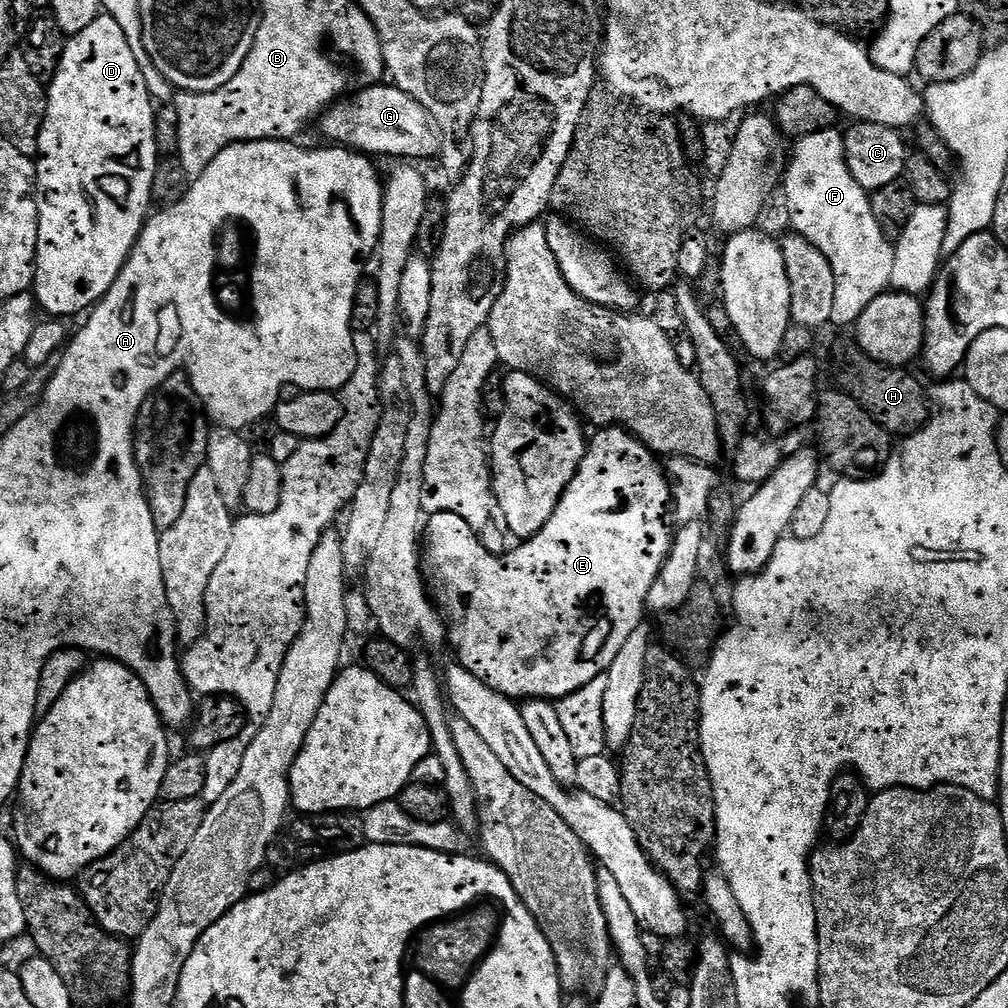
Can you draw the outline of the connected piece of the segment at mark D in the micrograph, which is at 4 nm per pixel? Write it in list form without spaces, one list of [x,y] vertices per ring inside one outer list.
[[[101,14],[94,22],[90,22],[90,26],[86,26],[86,30],[82,30],[65,43],[60,65],[55,76],[47,85],[46,91],[48,93],[48,109],[44,115],[40,140],[36,143],[38,155],[34,160],[36,165],[36,201],[40,215],[34,295],[37,305],[43,311],[45,308],[52,315],[49,317],[60,318],[56,316],[76,316],[79,312],[81,314],[87,313],[107,294],[110,286],[114,286],[118,274],[124,268],[124,263],[128,261],[129,254],[132,253],[136,239],[144,229],[144,221],[148,219],[150,209],[154,204],[152,187],[154,186],[154,174],[158,163],[156,139],[154,138],[156,112],[154,111],[152,96],[146,90],[146,78],[142,78],[142,70],[138,70],[138,62],[134,58],[133,52],[130,51],[130,42],[126,42],[126,34],[122,34],[118,22],[114,22],[114,18],[110,18],[107,14]]]

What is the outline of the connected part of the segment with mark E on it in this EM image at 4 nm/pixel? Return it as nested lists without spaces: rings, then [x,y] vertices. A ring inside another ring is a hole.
[[[604,426],[599,429],[600,432],[596,437],[591,437],[590,443],[587,445],[584,457],[582,462],[578,466],[578,470],[574,474],[574,478],[570,482],[570,486],[562,494],[562,498],[558,502],[558,506],[554,510],[554,514],[550,518],[550,522],[546,522],[544,529],[538,534],[534,534],[530,539],[517,543],[515,546],[516,549],[513,552],[508,552],[504,557],[495,556],[496,552],[493,549],[487,549],[485,546],[482,546],[479,535],[472,529],[470,525],[466,522],[462,522],[462,518],[458,518],[458,514],[434,514],[433,516],[428,516],[426,523],[422,528],[422,564],[423,564],[423,573],[424,579],[426,581],[426,587],[428,590],[428,595],[435,607],[438,609],[445,625],[446,625],[446,640],[452,648],[456,651],[455,659],[461,664],[466,670],[470,670],[470,674],[474,674],[474,678],[482,678],[482,682],[486,682],[486,686],[490,686],[494,690],[498,690],[498,694],[507,696],[509,700],[514,700],[517,702],[523,702],[525,700],[550,700],[558,701],[563,696],[569,696],[578,691],[582,686],[586,686],[586,682],[594,682],[594,678],[605,675],[610,666],[610,662],[614,662],[614,658],[618,658],[618,650],[622,650],[622,646],[626,643],[626,638],[630,638],[630,634],[638,627],[641,627],[641,624],[644,622],[643,618],[646,617],[646,609],[648,607],[648,595],[650,594],[650,586],[654,586],[654,582],[658,578],[658,574],[662,570],[662,566],[666,562],[666,558],[670,554],[672,549],[672,538],[674,535],[673,525],[670,523],[670,505],[672,503],[672,490],[668,483],[668,478],[665,472],[665,469],[662,467],[662,464],[659,464],[657,453],[653,452],[651,448],[648,448],[643,444],[640,439],[627,428],[621,428],[619,426]]]

